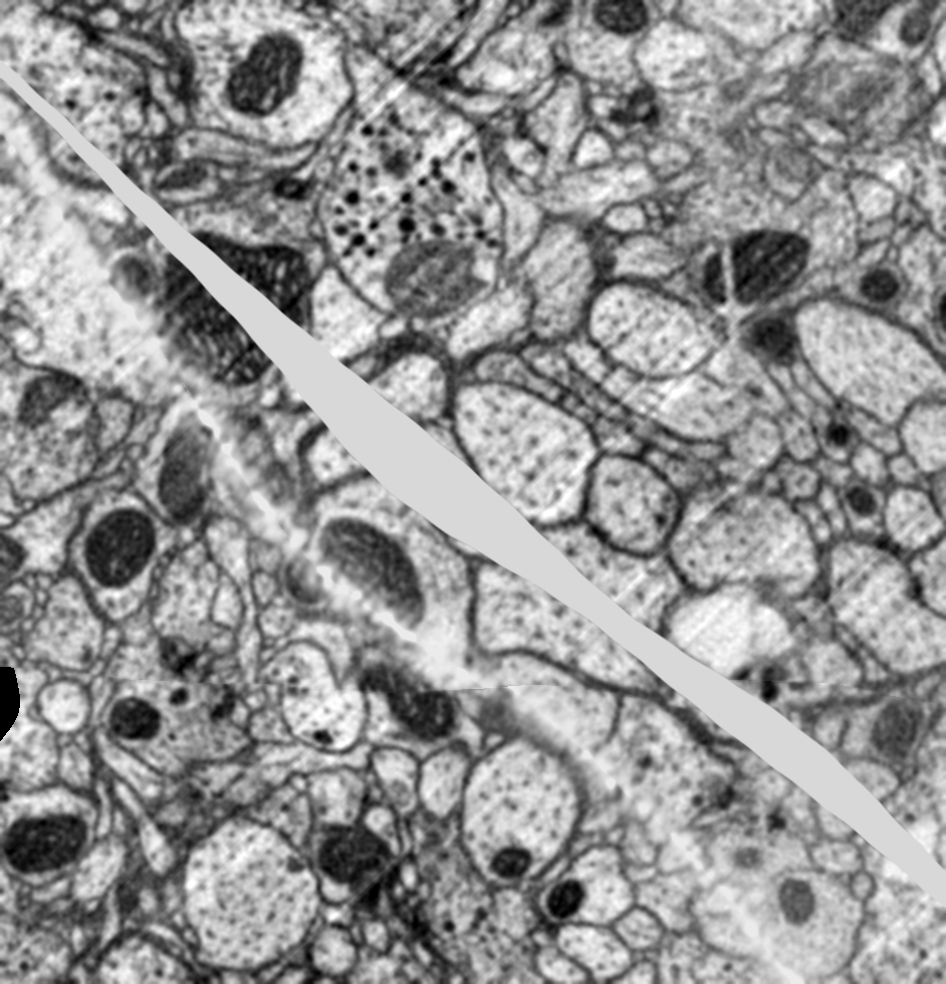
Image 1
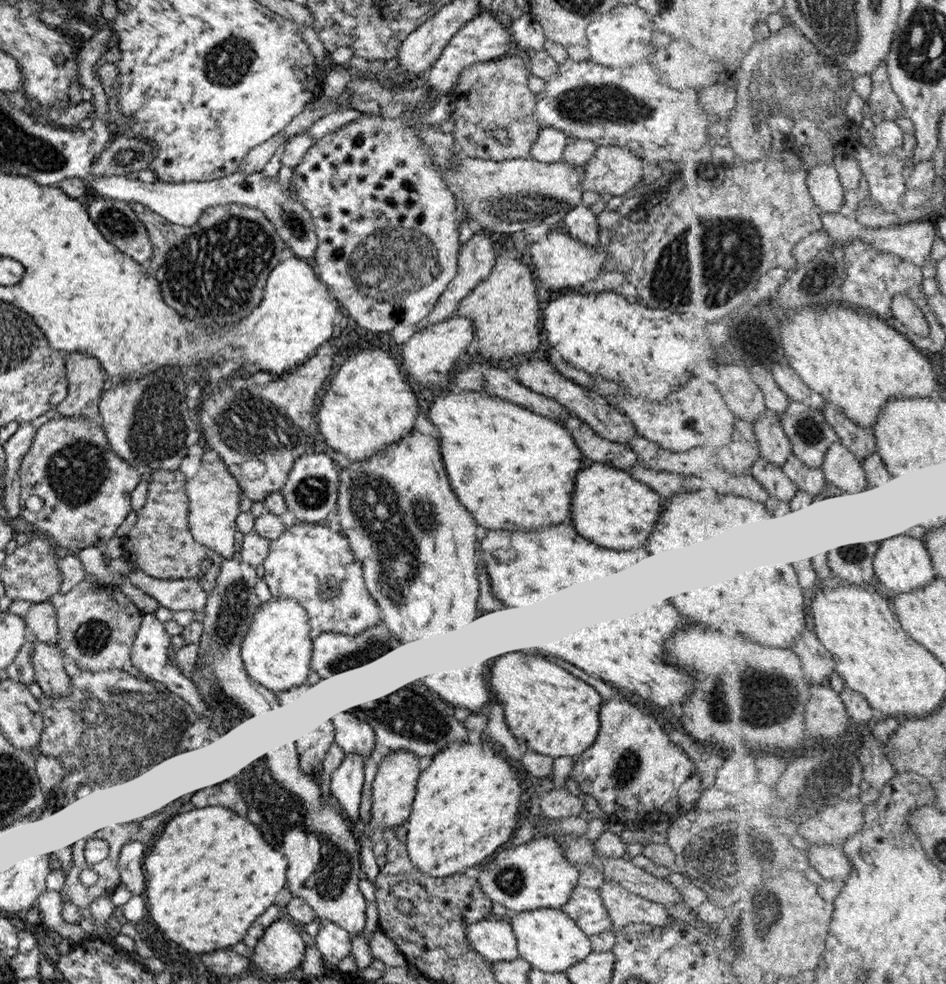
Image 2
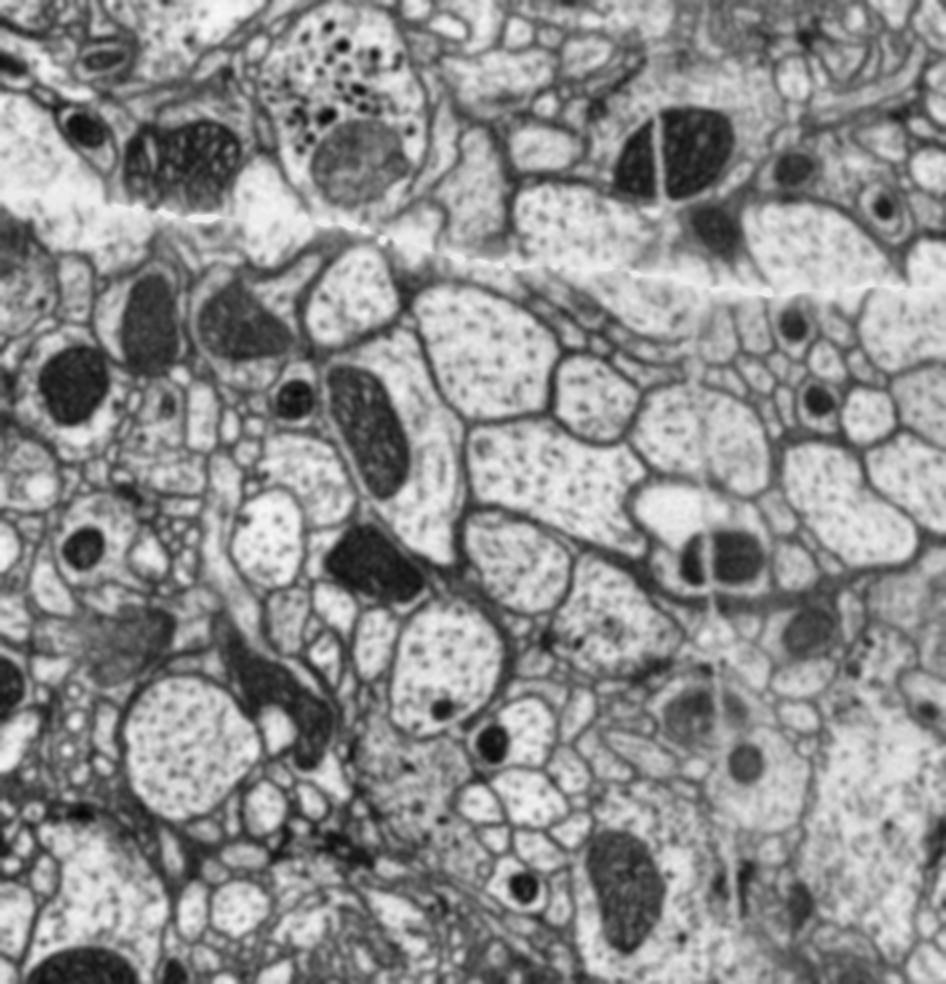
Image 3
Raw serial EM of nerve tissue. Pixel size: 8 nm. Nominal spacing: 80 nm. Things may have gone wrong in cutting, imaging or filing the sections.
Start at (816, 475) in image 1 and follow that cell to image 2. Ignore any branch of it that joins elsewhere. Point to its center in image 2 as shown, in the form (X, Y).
(780, 485)

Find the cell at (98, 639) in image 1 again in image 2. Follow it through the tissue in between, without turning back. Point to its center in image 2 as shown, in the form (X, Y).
(30, 573)

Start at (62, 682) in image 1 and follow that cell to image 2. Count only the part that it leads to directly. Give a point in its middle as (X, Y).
(2, 637)

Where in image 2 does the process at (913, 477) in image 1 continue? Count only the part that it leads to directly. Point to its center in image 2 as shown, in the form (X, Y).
(880, 478)

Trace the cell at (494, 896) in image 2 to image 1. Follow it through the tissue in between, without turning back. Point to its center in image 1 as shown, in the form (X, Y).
(591, 891)

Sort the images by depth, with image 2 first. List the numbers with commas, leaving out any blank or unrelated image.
2, 3, 1

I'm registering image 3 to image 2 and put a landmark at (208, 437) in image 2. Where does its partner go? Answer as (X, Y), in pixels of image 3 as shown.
(196, 345)

